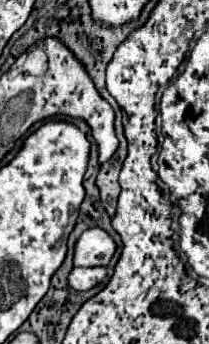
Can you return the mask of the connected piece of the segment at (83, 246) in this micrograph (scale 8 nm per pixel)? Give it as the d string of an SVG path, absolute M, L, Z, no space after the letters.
M88 228L76 242L74 266L106 266L116 250L114 240L102 228Z

